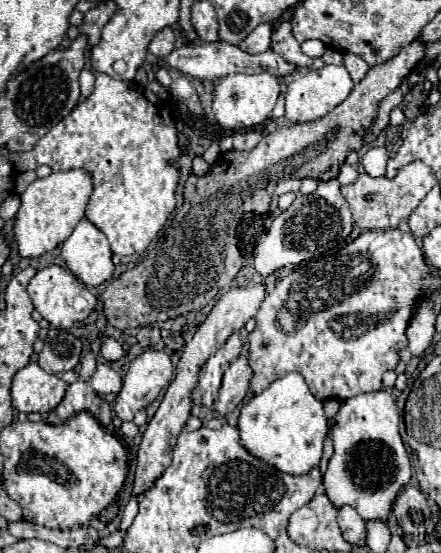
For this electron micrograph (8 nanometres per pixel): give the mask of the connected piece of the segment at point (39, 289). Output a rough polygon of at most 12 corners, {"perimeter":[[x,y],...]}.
{"perimeter":[[46,266],[28,284],[56,328],[86,320],[96,296],[69,269]]}

